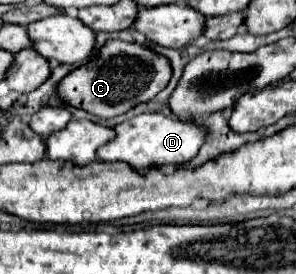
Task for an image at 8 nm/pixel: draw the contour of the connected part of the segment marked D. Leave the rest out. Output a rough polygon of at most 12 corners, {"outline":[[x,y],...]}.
{"outline":[[161,112],[117,124],[97,156],[137,172],[191,162],[205,126]]}

